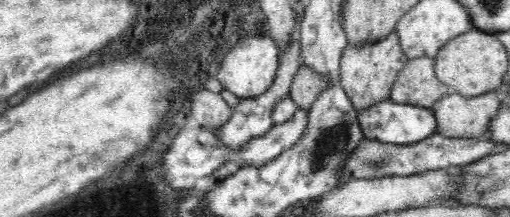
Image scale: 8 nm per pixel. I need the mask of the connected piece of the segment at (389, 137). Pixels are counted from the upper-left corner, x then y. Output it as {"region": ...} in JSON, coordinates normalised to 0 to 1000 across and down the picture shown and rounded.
{"region":[[[767,456],[745,465],[745,475],[714,502],[714,512],[700,512],[698,544],[702,544],[702,571],[706,571],[718,636],[741,645],[749,659],[804,668],[859,608],[855,525],[845,498],[773,475]]]}

